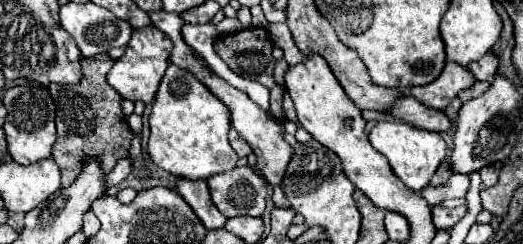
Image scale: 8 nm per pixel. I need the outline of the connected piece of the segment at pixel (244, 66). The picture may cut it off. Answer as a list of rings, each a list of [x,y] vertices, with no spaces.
[[[250,27],[250,29],[242,29],[238,33],[230,33],[230,35],[222,35],[216,39],[214,43],[214,51],[222,57],[222,61],[238,75],[242,75],[244,79],[252,79],[262,83],[264,87],[270,89],[270,111],[274,117],[284,121],[284,113],[282,113],[282,95],[284,89],[280,85],[274,83],[272,77],[272,69],[274,69],[274,57],[272,57],[272,41],[268,37],[268,31],[264,27]]]

